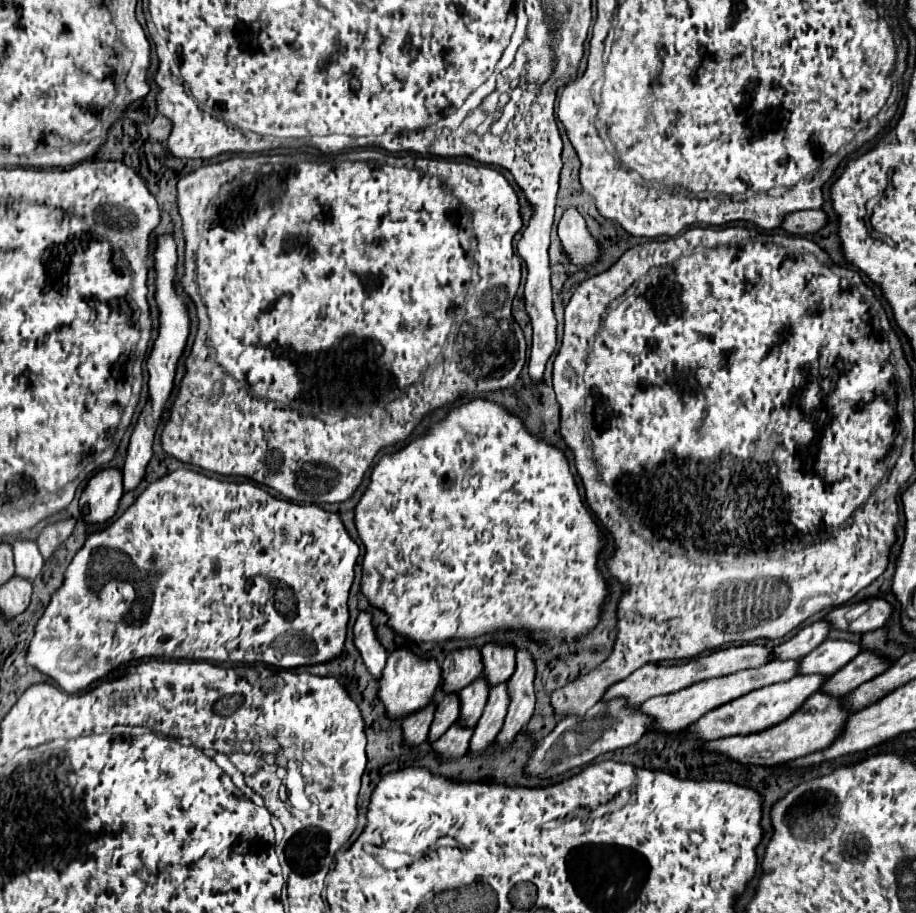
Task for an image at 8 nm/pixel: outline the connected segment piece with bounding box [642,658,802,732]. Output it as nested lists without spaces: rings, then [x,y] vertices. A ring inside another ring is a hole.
[[[774,660],[772,664],[760,666],[760,668],[752,668],[752,670],[742,670],[742,672],[734,672],[730,676],[718,676],[718,678],[710,678],[710,680],[702,680],[698,684],[692,684],[690,688],[684,688],[682,692],[672,692],[670,696],[654,696],[650,700],[646,700],[642,704],[642,712],[648,716],[656,718],[656,726],[654,730],[662,730],[662,732],[676,732],[676,730],[684,730],[690,724],[694,724],[696,720],[700,720],[700,716],[704,716],[706,712],[720,708],[722,704],[736,700],[756,688],[762,686],[770,686],[776,682],[786,682],[792,676],[798,676],[798,668],[800,668],[800,660]]]

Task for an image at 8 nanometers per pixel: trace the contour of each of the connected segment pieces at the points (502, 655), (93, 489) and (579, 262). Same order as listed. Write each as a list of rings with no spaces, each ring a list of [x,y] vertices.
[[[488,642],[482,646],[484,674],[490,682],[490,686],[500,684],[514,674],[514,666],[516,666],[514,656],[516,656],[516,648],[510,644]]]
[[[104,468],[96,472],[82,496],[80,496],[80,510],[82,518],[92,524],[102,524],[110,520],[118,508],[118,500],[122,496],[122,470],[120,468]]]
[[[568,208],[562,214],[562,220],[558,224],[558,236],[560,236],[564,250],[568,252],[570,260],[572,260],[572,264],[584,268],[584,266],[598,262],[598,258],[600,258],[598,246],[596,246],[594,238],[590,236],[590,232],[586,230],[584,216],[576,208]]]

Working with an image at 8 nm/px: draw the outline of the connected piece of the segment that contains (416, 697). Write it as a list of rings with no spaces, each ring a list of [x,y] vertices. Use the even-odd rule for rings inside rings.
[[[400,646],[394,652],[390,652],[390,656],[388,656],[386,668],[384,668],[382,678],[380,678],[378,696],[384,702],[390,718],[406,716],[406,714],[416,712],[418,708],[424,708],[432,700],[440,680],[442,680],[442,674],[440,674],[440,666],[436,662],[436,658],[418,656],[408,646]]]

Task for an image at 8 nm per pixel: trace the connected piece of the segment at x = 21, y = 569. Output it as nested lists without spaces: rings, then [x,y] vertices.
[[[16,538],[12,548],[14,548],[14,564],[16,564],[18,576],[26,576],[28,580],[34,580],[44,564],[38,544],[34,540]]]

